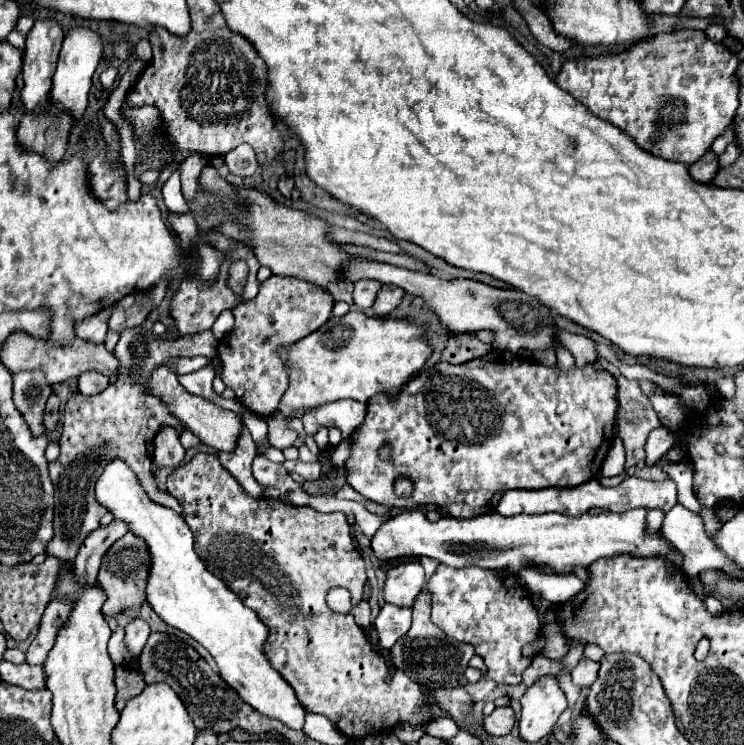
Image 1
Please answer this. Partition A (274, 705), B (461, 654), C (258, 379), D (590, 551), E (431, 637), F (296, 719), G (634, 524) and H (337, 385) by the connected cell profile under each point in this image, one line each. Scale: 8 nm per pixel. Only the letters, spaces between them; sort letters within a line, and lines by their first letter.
A F
B E
C
D G
H

